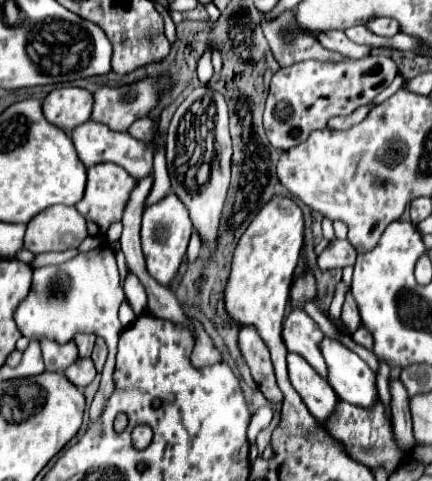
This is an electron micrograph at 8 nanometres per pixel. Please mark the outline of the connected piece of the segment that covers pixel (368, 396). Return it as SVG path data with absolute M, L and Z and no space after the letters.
M323 337L319 351L327 363L327 381L341 401L359 407L375 405L375 373L357 353L331 337Z

